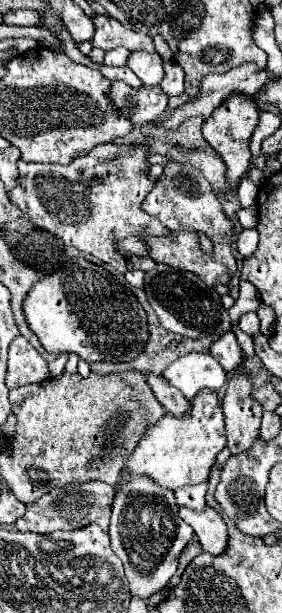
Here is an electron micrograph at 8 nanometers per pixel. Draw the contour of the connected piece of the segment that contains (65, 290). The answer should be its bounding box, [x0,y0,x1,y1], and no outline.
[24,258,148,362]

